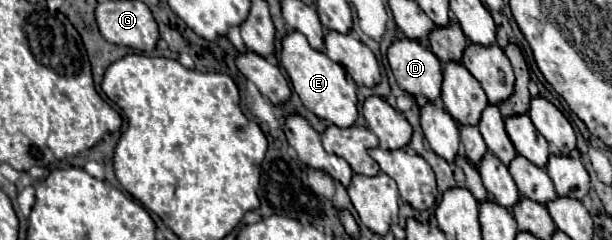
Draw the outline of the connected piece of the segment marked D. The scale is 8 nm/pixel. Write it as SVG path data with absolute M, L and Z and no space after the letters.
M399 38L391 44L387 58L401 90L411 94L413 98L421 96L429 102L439 100L443 66L429 48L425 48L417 40Z

